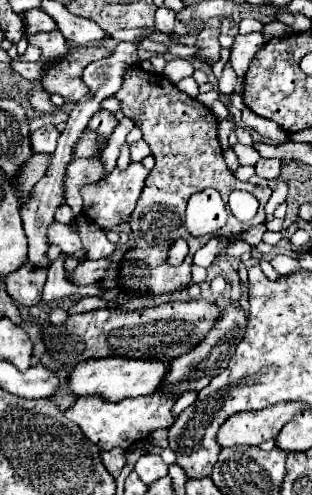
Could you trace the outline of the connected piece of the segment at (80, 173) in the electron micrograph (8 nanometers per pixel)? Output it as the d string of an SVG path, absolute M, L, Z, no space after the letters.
M92 157L92 159L74 159L68 165L66 177L64 177L64 189L66 189L66 203L72 207L74 213L82 211L82 197L80 189L88 183L98 183L104 173L102 159Z

